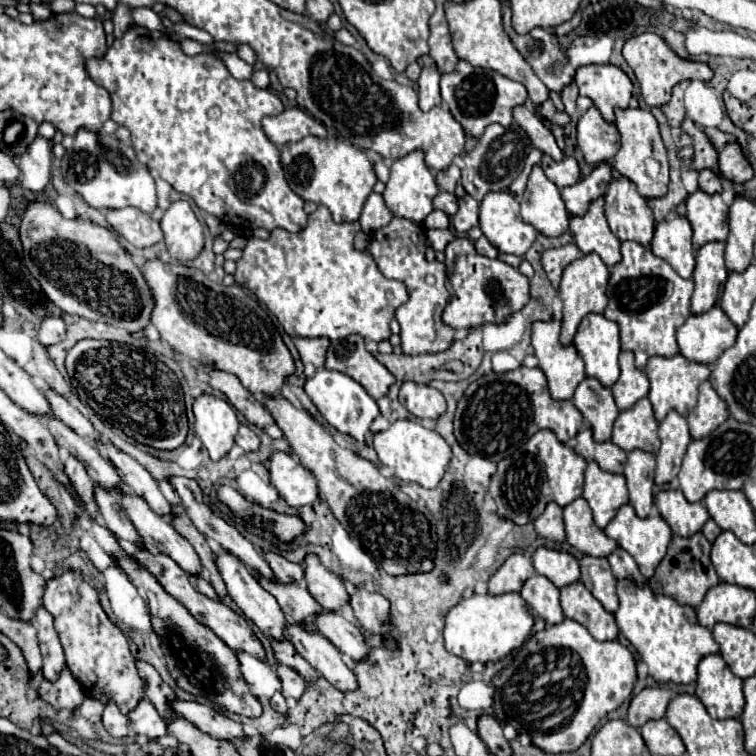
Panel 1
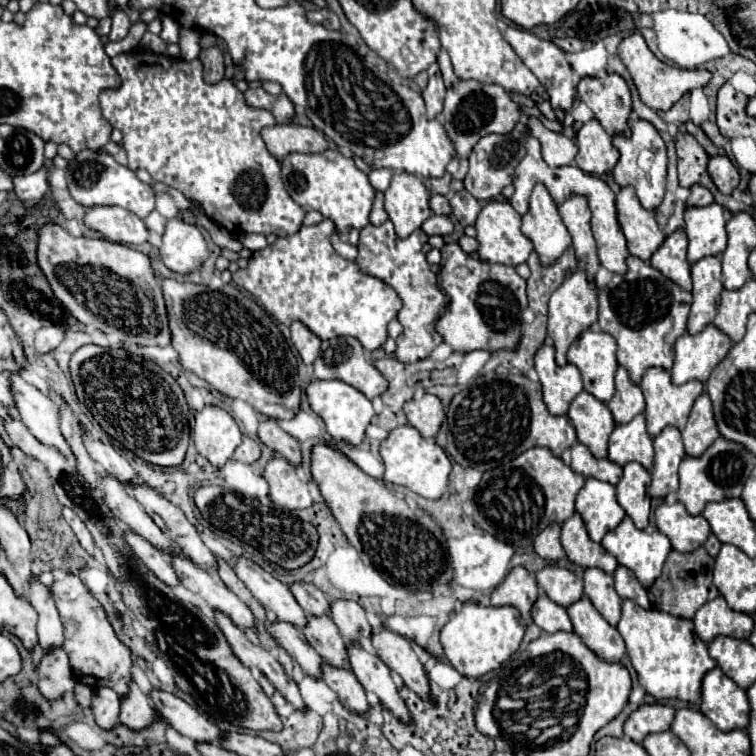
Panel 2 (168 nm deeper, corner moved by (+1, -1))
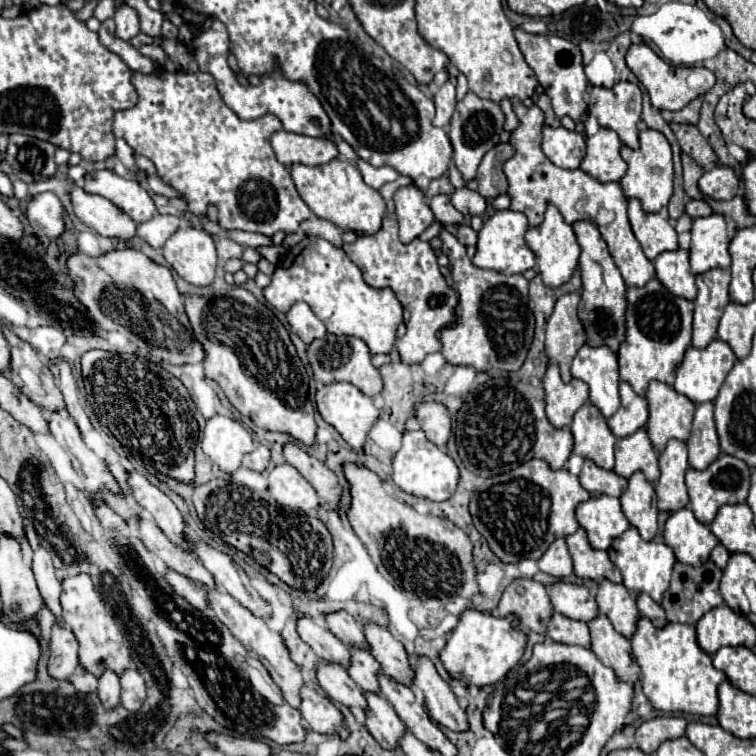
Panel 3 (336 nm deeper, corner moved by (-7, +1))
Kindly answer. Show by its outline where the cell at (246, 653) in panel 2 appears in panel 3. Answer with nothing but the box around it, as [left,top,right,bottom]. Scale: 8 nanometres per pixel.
[300,687,344,735]

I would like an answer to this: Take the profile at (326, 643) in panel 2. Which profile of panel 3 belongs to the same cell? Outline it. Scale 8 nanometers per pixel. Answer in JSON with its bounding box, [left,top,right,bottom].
[348,647,380,693]

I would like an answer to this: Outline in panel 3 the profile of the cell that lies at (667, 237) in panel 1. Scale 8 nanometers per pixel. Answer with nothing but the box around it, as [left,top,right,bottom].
[654,249,696,301]

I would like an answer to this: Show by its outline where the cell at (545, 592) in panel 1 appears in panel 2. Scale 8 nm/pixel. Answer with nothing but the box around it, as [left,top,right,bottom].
[530,593,572,633]

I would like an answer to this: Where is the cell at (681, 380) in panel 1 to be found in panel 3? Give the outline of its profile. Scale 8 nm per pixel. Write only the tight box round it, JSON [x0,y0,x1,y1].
[646,381,696,453]

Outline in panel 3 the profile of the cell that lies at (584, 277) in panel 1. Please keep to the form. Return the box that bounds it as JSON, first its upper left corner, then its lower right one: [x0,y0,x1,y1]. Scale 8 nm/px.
[544,293,586,383]

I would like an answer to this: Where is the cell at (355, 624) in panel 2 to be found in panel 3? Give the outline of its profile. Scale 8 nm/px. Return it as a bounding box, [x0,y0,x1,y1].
[364,623,414,687]

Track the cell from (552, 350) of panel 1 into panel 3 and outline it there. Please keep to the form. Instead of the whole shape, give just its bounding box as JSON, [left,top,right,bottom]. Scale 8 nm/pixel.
[542,365,588,427]

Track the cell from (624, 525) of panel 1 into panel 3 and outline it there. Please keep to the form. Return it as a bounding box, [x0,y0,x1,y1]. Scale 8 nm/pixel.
[608,527,676,603]

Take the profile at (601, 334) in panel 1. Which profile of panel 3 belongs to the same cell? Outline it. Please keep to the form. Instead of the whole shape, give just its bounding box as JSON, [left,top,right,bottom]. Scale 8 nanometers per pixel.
[572,345,620,419]

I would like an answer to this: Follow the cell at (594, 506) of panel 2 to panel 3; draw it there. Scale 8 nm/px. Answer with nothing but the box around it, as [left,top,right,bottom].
[576,497,630,551]

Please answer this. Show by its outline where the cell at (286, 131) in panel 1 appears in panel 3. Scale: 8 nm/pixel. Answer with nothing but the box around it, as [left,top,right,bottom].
[272,131,338,167]

